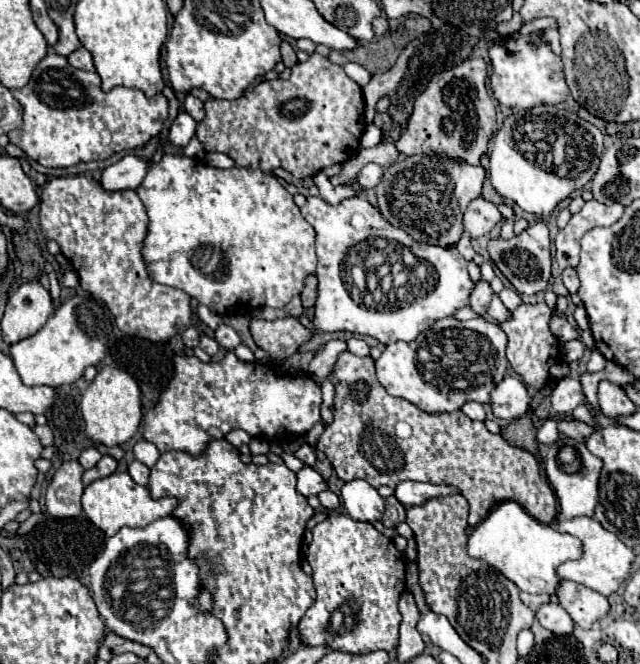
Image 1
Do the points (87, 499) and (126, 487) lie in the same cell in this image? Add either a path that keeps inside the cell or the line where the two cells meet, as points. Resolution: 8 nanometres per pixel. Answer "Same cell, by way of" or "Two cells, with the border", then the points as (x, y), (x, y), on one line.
Same cell, by way of (112, 508)

